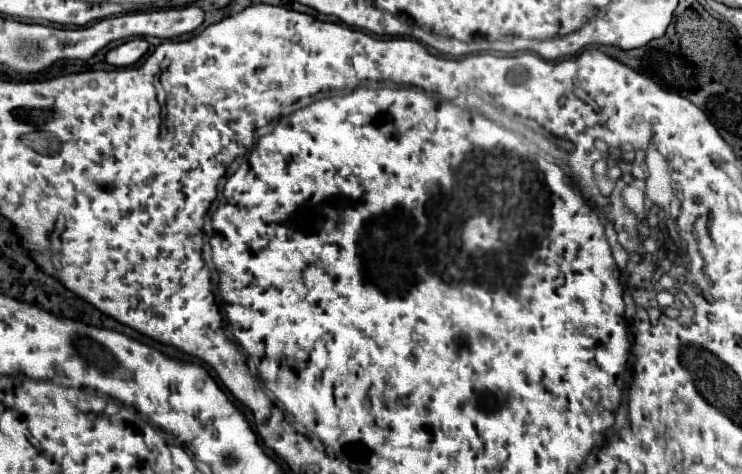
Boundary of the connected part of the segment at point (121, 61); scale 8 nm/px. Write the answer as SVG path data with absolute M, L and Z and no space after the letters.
M142 38L128 40L106 54L106 62L112 66L132 66L136 64L148 50L148 42Z

